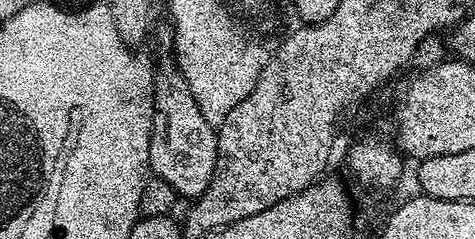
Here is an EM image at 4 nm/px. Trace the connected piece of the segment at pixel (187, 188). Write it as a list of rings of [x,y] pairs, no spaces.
[[[173,59],[157,65],[154,74],[154,117],[150,131],[150,172],[164,178],[172,190],[178,192],[179,197],[197,198],[203,196],[214,177],[214,167],[218,157],[218,134],[209,122],[206,113],[200,110],[184,74],[179,70]]]

